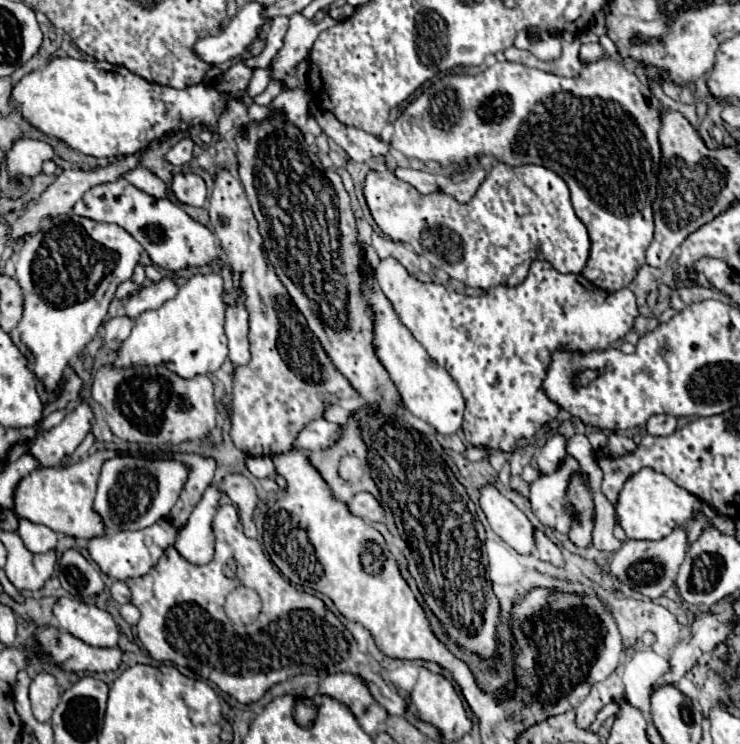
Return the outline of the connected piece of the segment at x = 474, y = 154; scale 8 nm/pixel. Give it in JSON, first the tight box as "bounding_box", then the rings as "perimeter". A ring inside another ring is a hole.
{"bounding_box":[392,56,660,292],"perimeter":[[[604,56],[596,62],[588,62],[582,64],[580,76],[574,78],[564,78],[564,76],[556,76],[550,72],[542,72],[538,68],[530,68],[518,62],[508,62],[508,60],[500,60],[494,66],[490,66],[486,72],[478,74],[478,76],[442,76],[438,82],[430,84],[418,98],[416,102],[412,102],[404,114],[394,122],[394,134],[392,134],[392,148],[402,152],[406,158],[416,158],[420,162],[438,162],[440,166],[450,166],[450,164],[460,164],[462,160],[472,160],[472,158],[482,158],[482,156],[494,156],[498,162],[504,162],[508,166],[522,166],[522,164],[538,164],[550,170],[556,170],[558,176],[562,176],[562,180],[568,184],[570,194],[572,194],[572,206],[576,210],[576,216],[586,224],[588,232],[590,232],[590,240],[592,240],[592,250],[590,250],[590,258],[588,264],[584,268],[584,276],[598,288],[606,290],[606,292],[616,292],[626,288],[638,268],[644,264],[644,252],[652,242],[652,234],[654,234],[654,220],[652,220],[652,202],[656,198],[656,174],[658,174],[658,166],[660,166],[660,144],[658,144],[658,130],[660,130],[660,108],[656,108],[652,104],[652,100],[642,92],[642,82],[636,78],[634,72],[626,70],[618,60],[612,60],[610,56]]]}

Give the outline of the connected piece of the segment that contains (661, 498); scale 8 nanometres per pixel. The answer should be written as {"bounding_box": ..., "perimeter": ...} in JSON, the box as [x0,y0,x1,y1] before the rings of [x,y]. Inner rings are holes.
{"bounding_box":[616,468,702,540],"perimeter":[[[644,468],[638,474],[634,474],[624,484],[616,504],[618,524],[624,528],[626,536],[634,540],[662,540],[674,528],[688,526],[696,512],[702,512],[702,502],[694,494],[680,488],[670,478],[652,468]]]}

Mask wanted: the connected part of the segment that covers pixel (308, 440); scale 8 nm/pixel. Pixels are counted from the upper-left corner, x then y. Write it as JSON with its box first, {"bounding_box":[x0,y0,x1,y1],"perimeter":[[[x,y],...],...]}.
{"bounding_box":[294,418,338,452],"perimeter":[[[318,418],[318,420],[312,420],[310,424],[306,424],[306,428],[298,434],[294,448],[302,450],[302,442],[304,442],[304,450],[316,452],[316,450],[328,448],[336,438],[338,438],[338,424]]]}

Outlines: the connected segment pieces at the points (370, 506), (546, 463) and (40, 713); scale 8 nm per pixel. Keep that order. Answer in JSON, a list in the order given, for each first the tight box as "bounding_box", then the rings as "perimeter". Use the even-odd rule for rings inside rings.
[{"bounding_box":[348,492,384,522],"perimeter":[[[360,492],[352,498],[352,502],[348,502],[348,508],[354,516],[366,520],[366,522],[382,522],[384,520],[384,510],[378,504],[378,500],[368,494],[368,492]]]},{"bounding_box":[538,436,566,474],"perimeter":[[[552,436],[544,448],[538,454],[538,468],[542,474],[552,474],[560,468],[562,460],[566,458],[566,438],[564,436]]]},{"bounding_box":[30,672,60,722],"perimeter":[[[40,672],[32,684],[30,684],[30,702],[32,702],[32,712],[34,718],[38,722],[48,722],[54,708],[58,706],[60,700],[60,686],[58,680],[48,674],[48,672]]]}]

